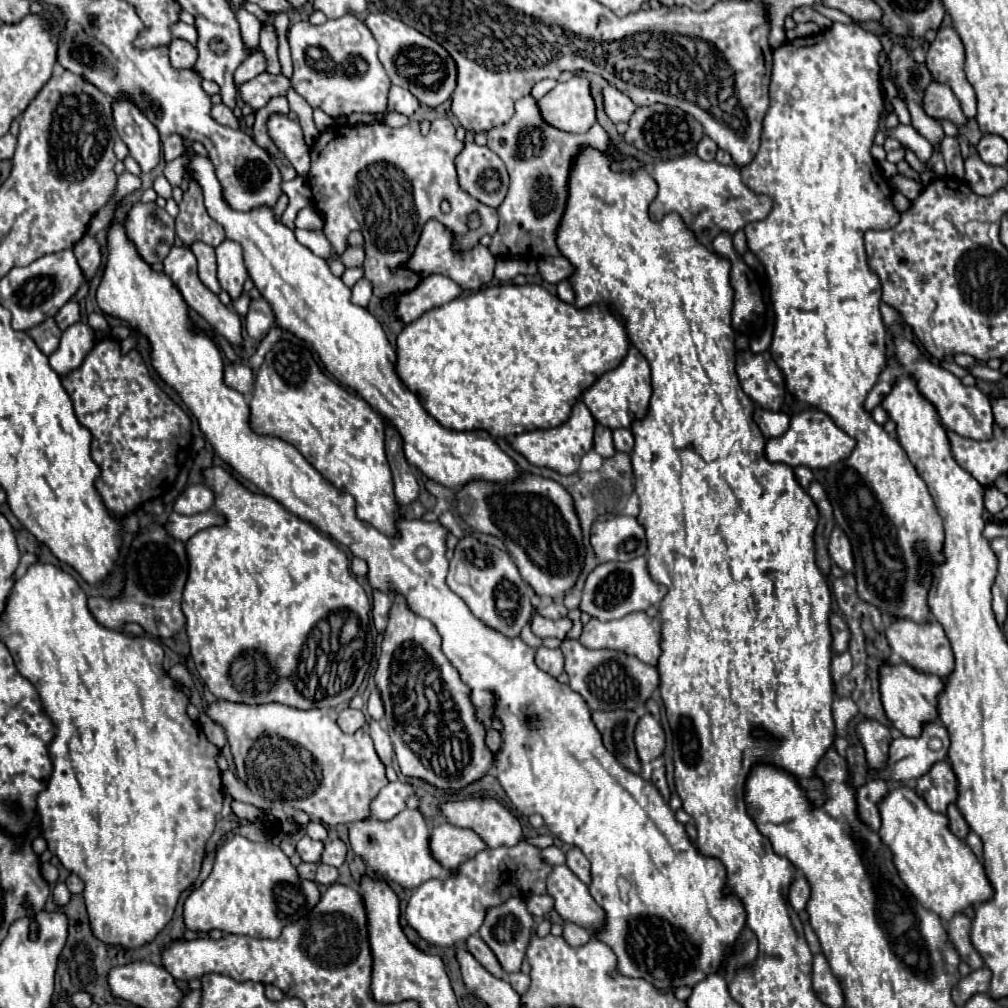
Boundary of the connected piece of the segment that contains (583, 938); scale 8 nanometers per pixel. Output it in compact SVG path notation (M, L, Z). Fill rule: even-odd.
M570 921L564 923L564 933L562 933L562 937L564 937L572 947L582 947L582 945L586 945L586 943L590 941L590 933L588 933L584 927L580 927L580 925L576 925L576 923L570 923Z

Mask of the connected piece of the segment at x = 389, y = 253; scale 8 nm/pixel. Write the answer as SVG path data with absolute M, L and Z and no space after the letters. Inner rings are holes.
M436 119L426 135L420 133L420 123L410 121L400 129L392 129L386 123L372 125L334 125L320 133L310 151L312 167L308 173L308 183L312 189L312 199L316 209L324 215L324 233L332 243L334 251L344 251L344 243L350 231L362 231L366 241L366 259L364 259L364 277L372 281L374 295L380 297L384 305L394 303L394 291L408 291L416 287L422 279L416 273L408 273L408 269L400 269L400 261L412 253L412 245L416 245L420 237L420 229L424 221L436 217L440 223L448 225L448 229L456 235L458 249L474 247L482 235L492 235L498 227L498 213L492 207L482 205L474 197L470 197L460 185L456 175L456 157L464 149L464 143L456 139L456 129L450 119ZM448 199L452 205L450 213L440 211L440 201ZM472 213L480 215L480 227L468 229L468 217Z

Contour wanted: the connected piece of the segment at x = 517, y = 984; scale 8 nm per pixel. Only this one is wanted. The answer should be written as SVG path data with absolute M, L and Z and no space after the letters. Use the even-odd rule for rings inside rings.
M510 973L508 977L506 977L506 981L512 985L512 989L516 991L516 993L526 993L526 989L528 989L528 985L530 985L530 977L528 975L524 975L524 973Z

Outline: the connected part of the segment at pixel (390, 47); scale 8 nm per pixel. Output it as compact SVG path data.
M370 13L366 17L366 25L378 41L378 59L382 61L394 85L408 89L426 107L438 107L452 97L458 69L450 53L440 43L422 35L414 27L388 17L386 13Z

